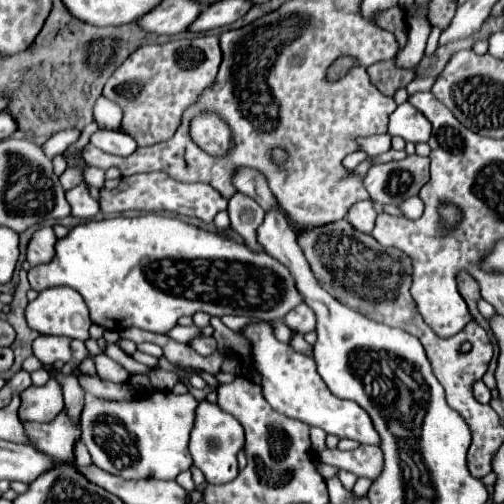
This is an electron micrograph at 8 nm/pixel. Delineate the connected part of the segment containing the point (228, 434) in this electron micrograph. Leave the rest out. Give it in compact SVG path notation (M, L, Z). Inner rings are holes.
M207 400L199 402L195 428L189 440L189 450L193 456L193 466L205 474L205 480L209 484L225 484L237 478L239 472L237 452L243 448L243 444L245 444L243 426L233 416L223 412L217 404L209 404Z

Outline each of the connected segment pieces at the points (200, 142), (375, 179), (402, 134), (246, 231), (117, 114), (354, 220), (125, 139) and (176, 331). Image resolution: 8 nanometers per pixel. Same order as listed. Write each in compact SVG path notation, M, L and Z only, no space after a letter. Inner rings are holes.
M201 112L193 118L193 140L209 156L227 156L233 146L233 132L215 112Z
M413 154L399 162L371 166L363 178L363 184L373 202L379 202L381 206L397 206L403 200L419 194L419 190L430 178L429 167L429 157Z
M409 102L397 106L397 110L389 118L389 134L399 136L405 142L427 142L431 134L429 120L417 112Z
M237 192L231 200L229 200L229 216L231 216L231 228L241 234L245 238L245 242L249 246L253 246L253 250L263 250L261 246L257 246L255 242L255 232L257 226L263 222L263 208L249 196Z
M99 96L97 102L95 102L95 122L99 126L109 126L109 128L117 128L121 126L121 120L123 120L123 110L119 108L117 102L105 98L105 96Z
M361 200L357 204L351 206L347 220L361 232L371 232L375 226L375 210L373 210L373 202L371 200Z
M97 130L95 134L91 134L89 142L109 154L115 156L129 156L137 150L137 142L129 136L129 134L121 134L121 132L107 132L107 130Z
M176 325L172 330L166 333L168 336L180 343L189 343L193 338L202 336L201 329L195 325L190 327Z

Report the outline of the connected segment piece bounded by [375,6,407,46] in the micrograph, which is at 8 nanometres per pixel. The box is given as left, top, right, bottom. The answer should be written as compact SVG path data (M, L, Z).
M399 6L381 12L375 18L375 24L381 26L383 30L393 32L399 40L399 46L405 46L405 42L407 42L407 24L405 24L405 12Z

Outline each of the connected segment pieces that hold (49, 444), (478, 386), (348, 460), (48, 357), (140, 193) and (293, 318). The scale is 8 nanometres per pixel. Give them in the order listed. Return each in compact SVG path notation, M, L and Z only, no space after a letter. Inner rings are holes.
M65 412L47 424L31 422L23 426L33 442L33 448L45 450L45 454L53 454L53 458L73 458L73 444L79 438L81 430L67 418Z
M483 380L473 382L473 396L475 396L477 402L481 402L481 404L489 404L489 400L491 400L491 392L489 392L489 388L483 384Z
M361 444L355 450L341 452L341 450L323 450L317 454L317 460L329 466L335 466L339 470L353 472L355 476L365 476L365 478L377 478L377 472L381 472L383 466L383 454L379 446L367 446Z
M39 336L33 342L33 354L43 364L55 364L55 362L67 364L71 360L69 342L71 342L69 338L61 338L61 336Z
M149 172L149 174L133 174L121 180L121 186L115 190L101 188L101 212L125 212L125 210L145 210L145 212L173 212L179 216L191 216L199 218L201 222L209 224L213 222L215 214L221 210L227 210L227 200L213 190L209 184L185 184L177 182L165 172Z
M301 304L297 308L293 308L287 316L285 316L285 324L294 331L301 334L314 331L316 328L317 318L315 318L315 312L307 306L307 304Z

